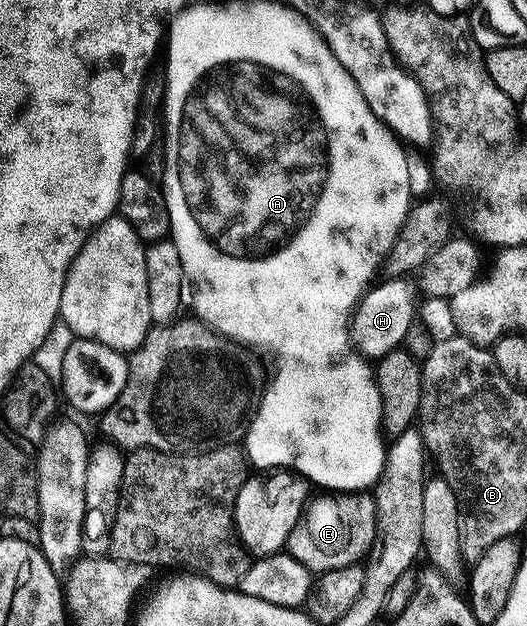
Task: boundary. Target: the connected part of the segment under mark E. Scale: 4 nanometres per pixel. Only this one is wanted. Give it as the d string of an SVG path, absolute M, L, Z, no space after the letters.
M325 492L322 498L314 497L306 505L301 518L289 534L287 552L299 564L303 564L310 572L338 570L358 565L373 548L377 538L377 513L373 503L373 495L369 492Z

